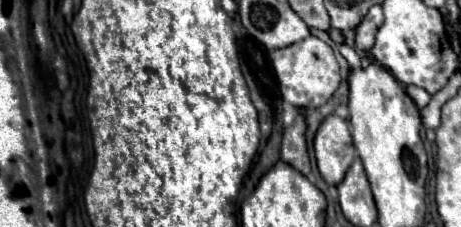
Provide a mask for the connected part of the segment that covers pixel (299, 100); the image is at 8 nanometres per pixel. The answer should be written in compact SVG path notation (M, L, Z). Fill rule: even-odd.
M313 36L307 38L305 42L297 42L293 46L273 50L271 64L273 64L273 70L279 80L282 99L297 108L323 106L341 84L339 64L335 60L335 54L331 52L331 46L321 42L319 38L313 38Z

